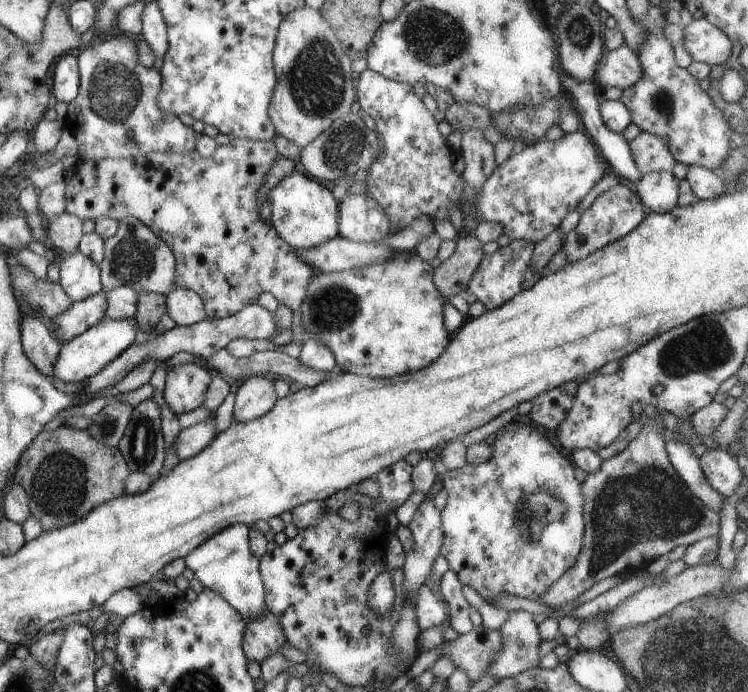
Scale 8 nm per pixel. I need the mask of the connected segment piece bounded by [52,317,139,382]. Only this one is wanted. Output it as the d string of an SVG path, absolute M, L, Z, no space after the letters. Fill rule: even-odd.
M134 317L120 320L102 319L86 332L61 345L58 360L55 360L52 368L53 379L58 378L62 382L80 382L98 374L102 368L118 358L126 348L132 346L138 329L139 324Z

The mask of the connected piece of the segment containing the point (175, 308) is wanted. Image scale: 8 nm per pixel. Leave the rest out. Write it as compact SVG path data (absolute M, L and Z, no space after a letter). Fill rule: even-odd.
M176 287L166 296L168 316L180 326L192 326L207 318L202 298L193 290Z

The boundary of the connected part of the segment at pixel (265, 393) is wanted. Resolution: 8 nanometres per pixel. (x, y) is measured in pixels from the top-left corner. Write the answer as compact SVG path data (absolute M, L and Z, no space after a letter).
M261 375L247 378L235 393L233 418L238 423L254 420L270 412L278 399L273 381Z

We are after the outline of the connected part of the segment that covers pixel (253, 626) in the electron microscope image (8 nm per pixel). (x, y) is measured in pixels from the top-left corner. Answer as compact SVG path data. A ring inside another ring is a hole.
M264 607L258 620L247 622L242 648L248 661L256 660L261 663L266 658L278 654L286 642L282 624L268 608Z

